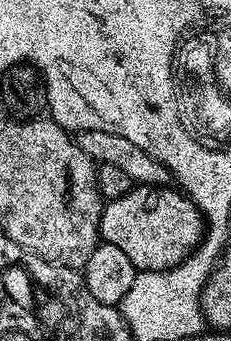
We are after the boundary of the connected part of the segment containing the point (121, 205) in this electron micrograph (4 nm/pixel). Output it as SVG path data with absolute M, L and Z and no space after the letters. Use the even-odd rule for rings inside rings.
M133 186L126 197L105 202L100 218L100 238L110 245L118 245L137 271L168 271L177 267L200 245L206 234L204 216L192 204L183 190L171 191L171 186Z

